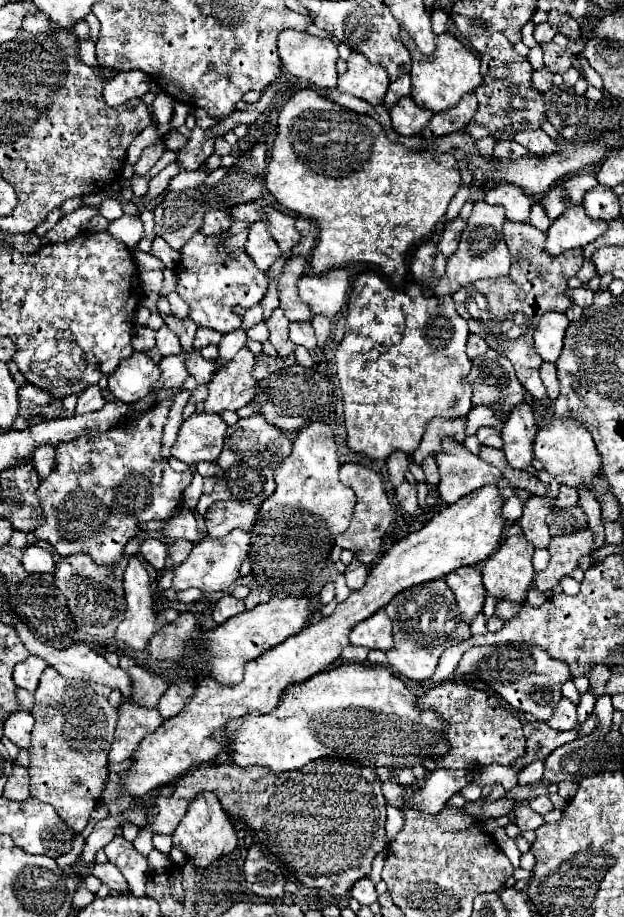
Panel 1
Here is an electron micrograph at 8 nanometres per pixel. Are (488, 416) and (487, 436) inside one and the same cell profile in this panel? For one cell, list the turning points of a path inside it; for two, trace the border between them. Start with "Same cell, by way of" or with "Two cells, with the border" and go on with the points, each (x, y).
Two cells, with the border (475, 435), (475, 433), (478, 431), (478, 428), (481, 428), (482, 426), (492, 427), (499, 426), (502, 424)

